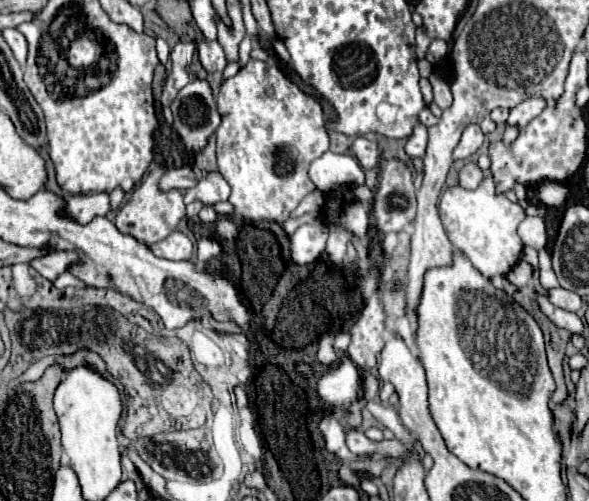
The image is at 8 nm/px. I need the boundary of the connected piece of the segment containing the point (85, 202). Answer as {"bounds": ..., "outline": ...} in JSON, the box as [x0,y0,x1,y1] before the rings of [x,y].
{"bounds":[66,193,110,223],"outline":[[[92,193],[92,195],[68,195],[66,197],[66,213],[74,215],[78,223],[88,223],[96,215],[106,215],[110,211],[110,195],[108,193]]]}

